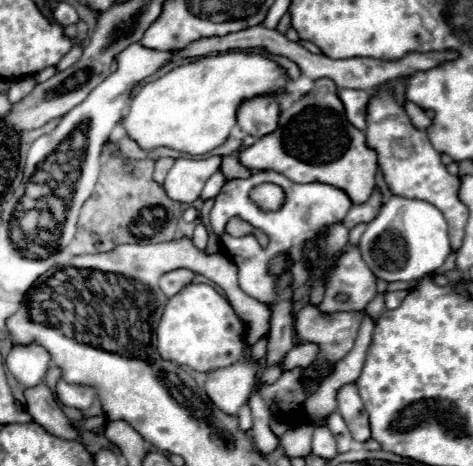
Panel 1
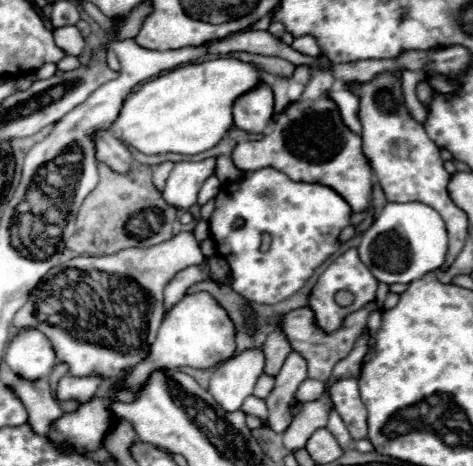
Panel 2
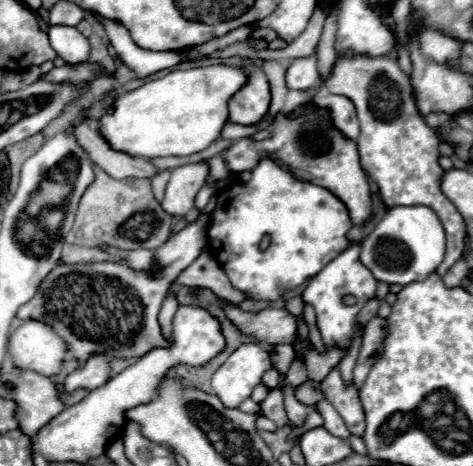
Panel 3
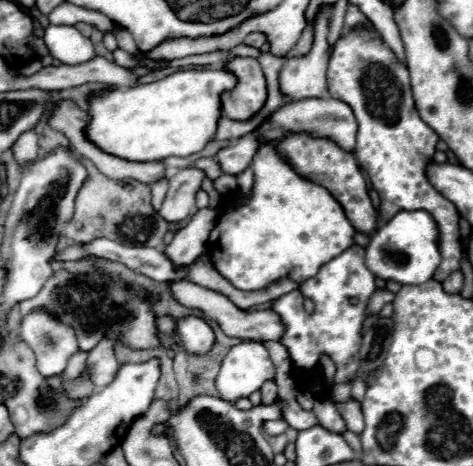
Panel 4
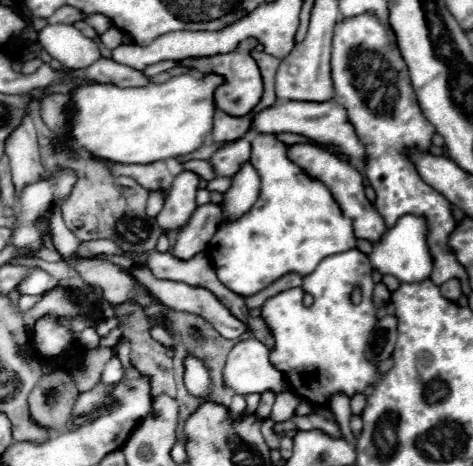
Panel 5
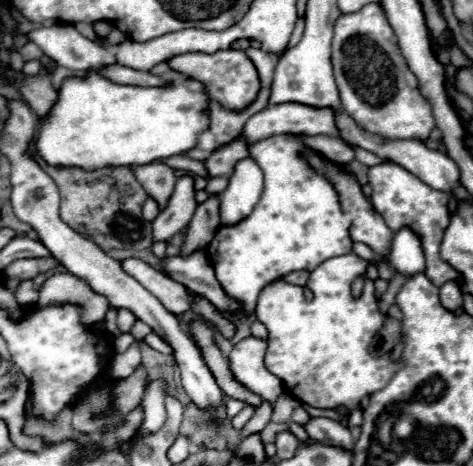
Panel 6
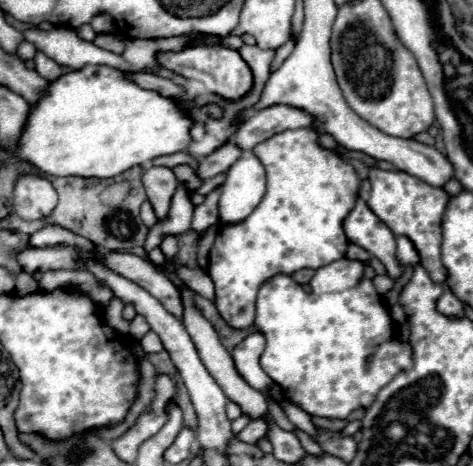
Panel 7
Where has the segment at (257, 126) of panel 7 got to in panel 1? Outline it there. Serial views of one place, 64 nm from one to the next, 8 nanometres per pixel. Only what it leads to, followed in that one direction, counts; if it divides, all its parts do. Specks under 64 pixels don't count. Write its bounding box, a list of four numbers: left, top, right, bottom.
[338,90,370,130]

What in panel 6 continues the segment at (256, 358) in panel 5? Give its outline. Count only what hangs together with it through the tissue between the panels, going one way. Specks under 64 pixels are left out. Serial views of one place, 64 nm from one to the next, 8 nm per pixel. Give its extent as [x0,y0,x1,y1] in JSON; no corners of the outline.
[228,336,284,404]

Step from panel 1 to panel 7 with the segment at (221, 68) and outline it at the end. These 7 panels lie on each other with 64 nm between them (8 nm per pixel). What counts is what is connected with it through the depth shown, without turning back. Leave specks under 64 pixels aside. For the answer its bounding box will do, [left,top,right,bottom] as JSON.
[16,66,192,178]

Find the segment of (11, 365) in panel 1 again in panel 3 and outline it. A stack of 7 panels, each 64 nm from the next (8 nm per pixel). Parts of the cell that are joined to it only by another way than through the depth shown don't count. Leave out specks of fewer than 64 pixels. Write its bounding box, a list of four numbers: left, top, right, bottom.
[8,320,66,376]

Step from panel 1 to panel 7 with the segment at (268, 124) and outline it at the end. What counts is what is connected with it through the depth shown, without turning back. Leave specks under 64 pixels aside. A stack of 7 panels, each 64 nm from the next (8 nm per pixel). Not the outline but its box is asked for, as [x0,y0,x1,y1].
[158,46,254,100]

